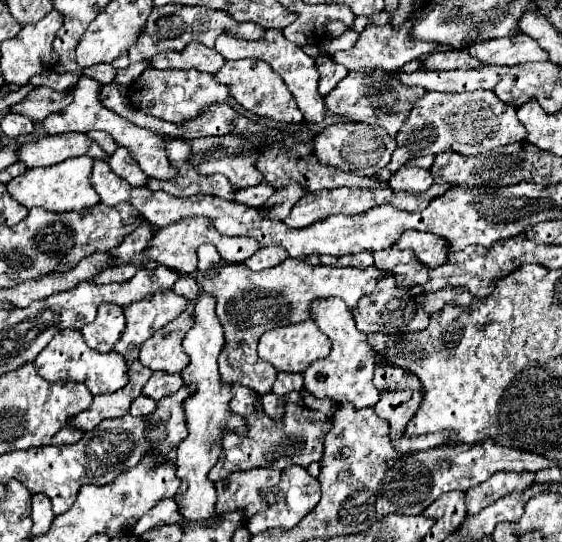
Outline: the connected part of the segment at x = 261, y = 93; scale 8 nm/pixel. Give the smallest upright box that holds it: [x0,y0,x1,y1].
[216,59,302,123]

